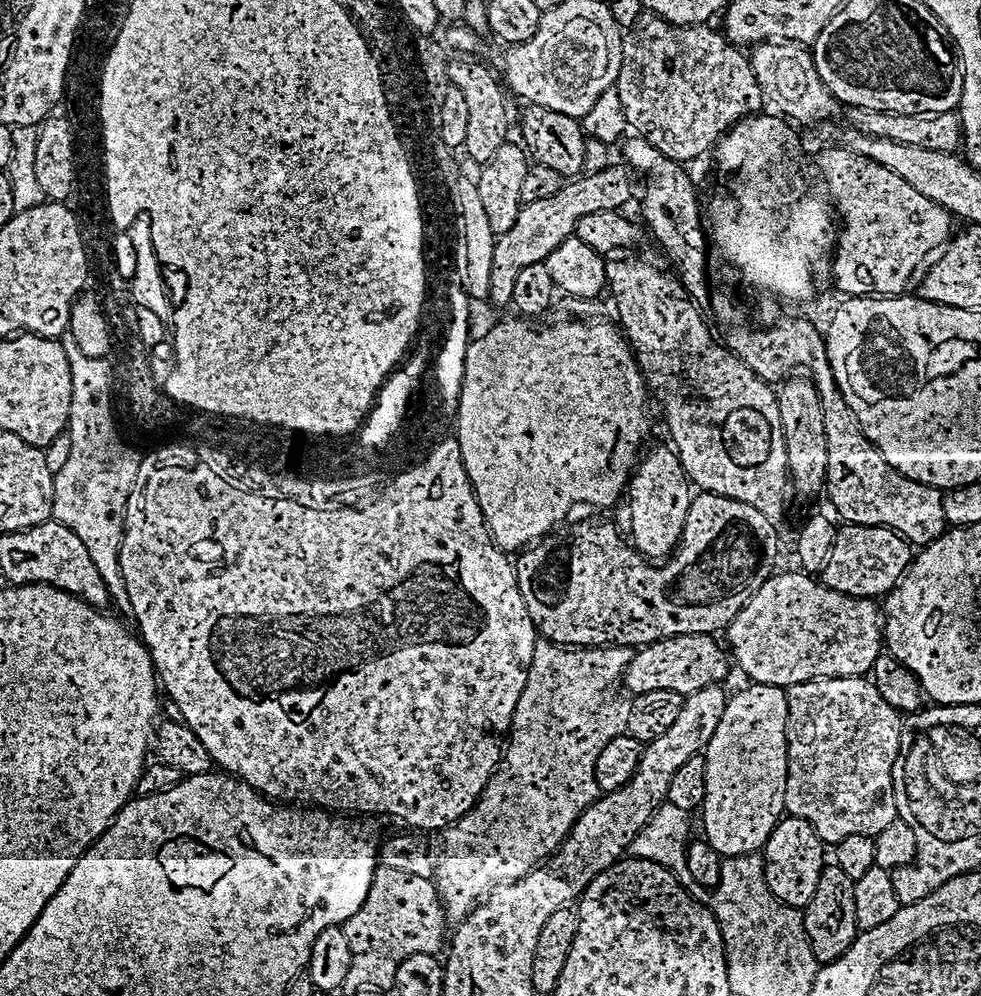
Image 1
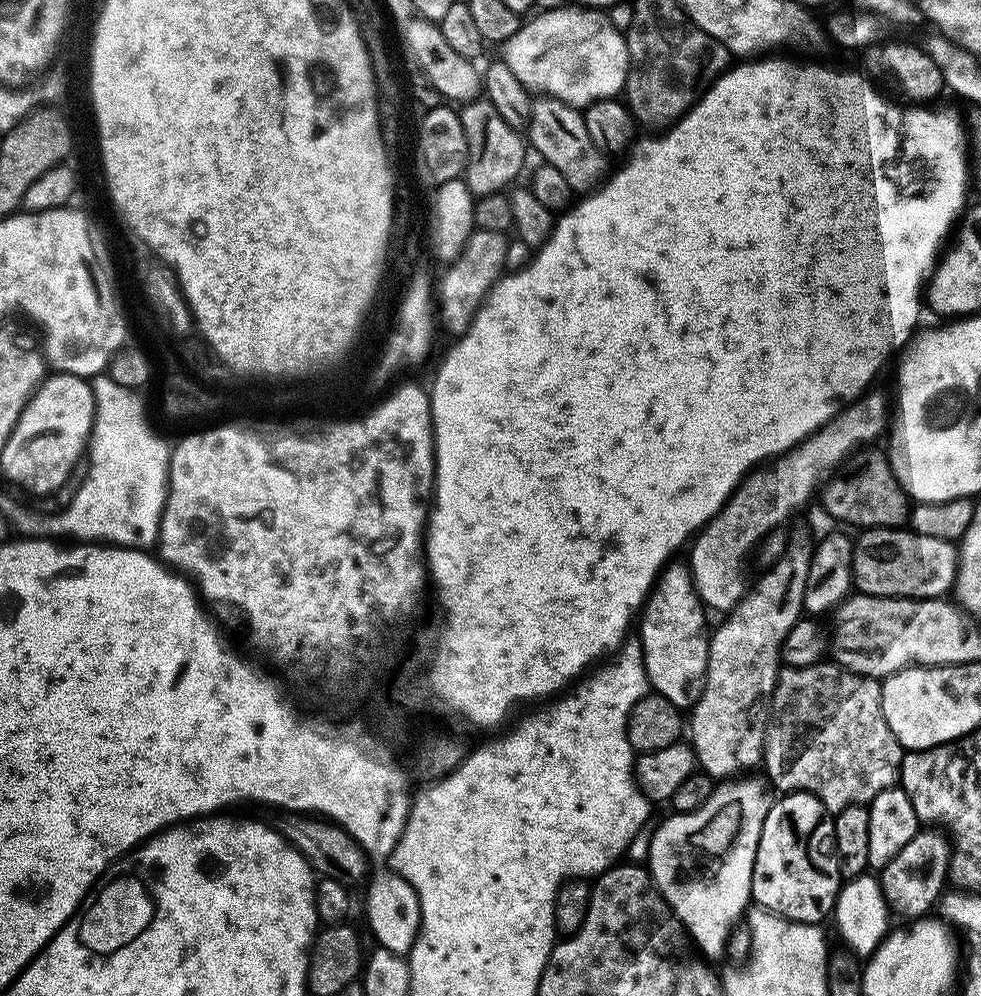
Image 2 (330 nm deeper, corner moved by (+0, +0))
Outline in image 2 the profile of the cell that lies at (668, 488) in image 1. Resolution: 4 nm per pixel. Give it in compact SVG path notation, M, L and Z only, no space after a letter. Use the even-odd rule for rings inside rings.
M676 563L665 567L652 589L638 620L638 639L644 650L644 669L651 691L673 708L688 710L700 701L704 692L709 637L703 636L706 614L692 587L689 565Z

